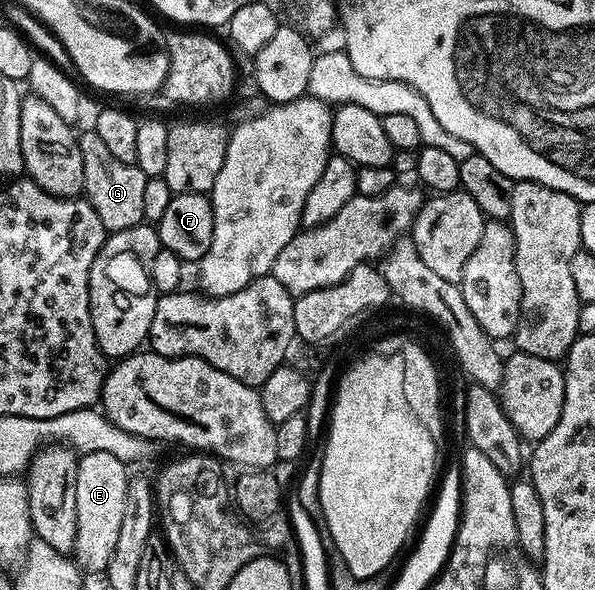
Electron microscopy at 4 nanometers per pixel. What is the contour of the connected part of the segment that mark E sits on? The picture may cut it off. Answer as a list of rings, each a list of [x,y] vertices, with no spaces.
[[[110,453],[79,455],[77,469],[77,537],[73,559],[84,572],[106,572],[109,557],[121,533],[121,517],[127,508],[128,464]]]

